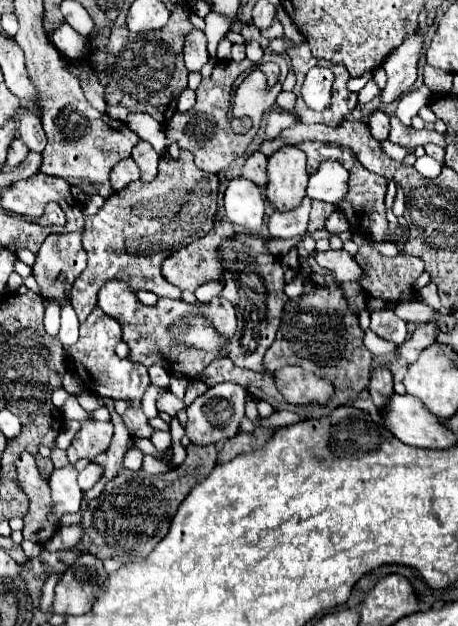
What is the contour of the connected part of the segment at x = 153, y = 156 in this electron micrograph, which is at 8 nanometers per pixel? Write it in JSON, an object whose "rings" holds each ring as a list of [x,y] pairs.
{"rings":[[[139,141],[133,147],[133,155],[135,163],[141,169],[141,179],[143,181],[153,181],[157,177],[157,163],[159,163],[159,155],[155,153],[155,149],[151,147],[151,143],[147,141]]]}

